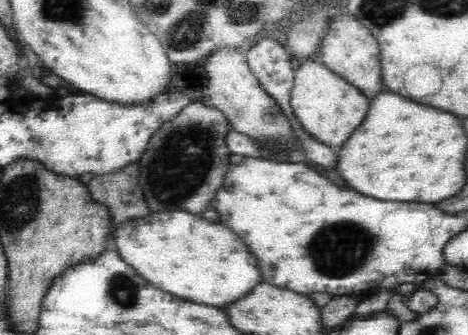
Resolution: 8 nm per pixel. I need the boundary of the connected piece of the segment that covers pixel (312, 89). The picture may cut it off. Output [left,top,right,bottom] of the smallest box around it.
[290,55,369,149]

